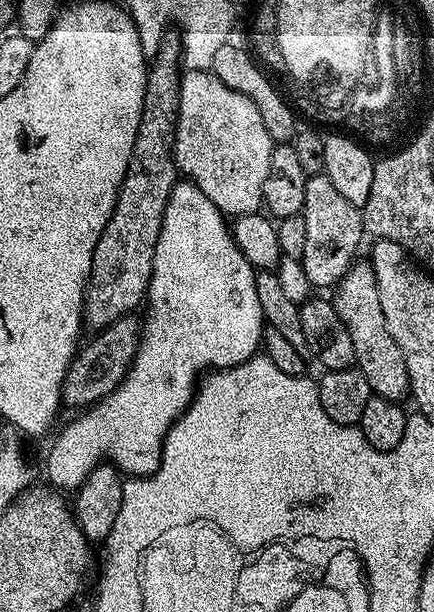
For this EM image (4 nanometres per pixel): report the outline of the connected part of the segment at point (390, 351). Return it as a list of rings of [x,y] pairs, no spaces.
[[[368,260],[353,262],[347,275],[343,275],[343,279],[335,286],[331,300],[335,311],[339,311],[339,319],[343,319],[343,327],[347,327],[347,335],[351,335],[351,344],[355,347],[355,367],[367,379],[371,393],[389,401],[404,402],[404,397],[406,400],[409,393],[407,359],[403,359],[399,343],[395,343],[391,331],[387,331],[387,319],[383,319],[375,271]]]

